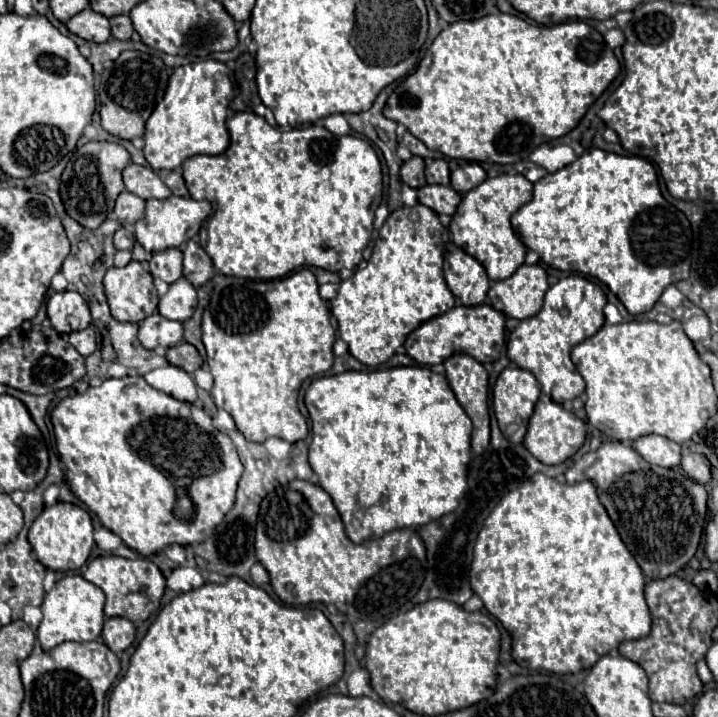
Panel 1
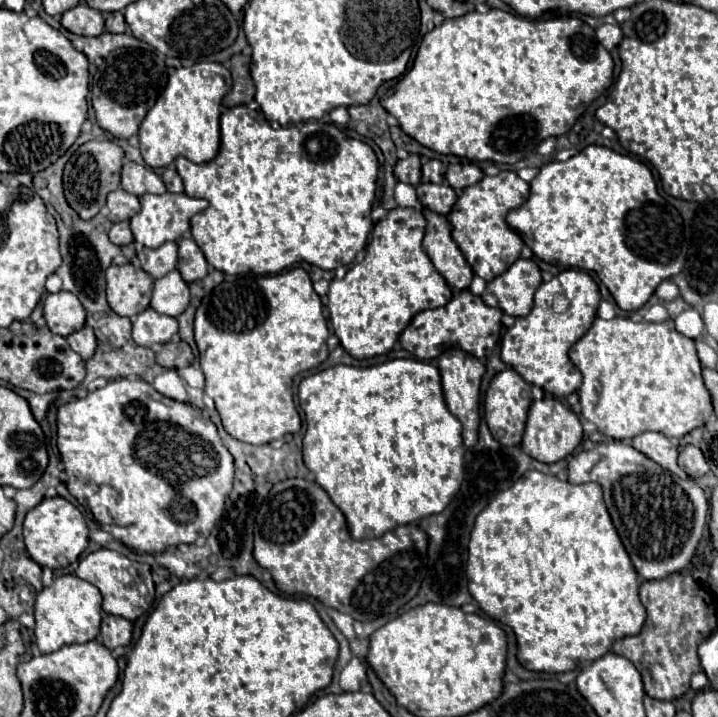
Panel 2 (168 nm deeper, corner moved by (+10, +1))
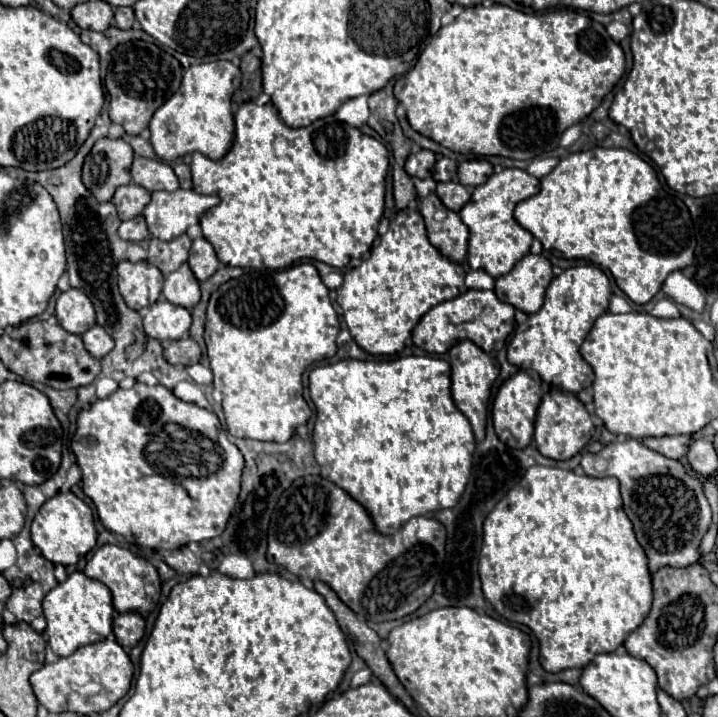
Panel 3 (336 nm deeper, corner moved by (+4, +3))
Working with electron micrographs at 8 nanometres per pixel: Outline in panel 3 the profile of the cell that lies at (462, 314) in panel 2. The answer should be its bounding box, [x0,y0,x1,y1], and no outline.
[412,289,514,355]

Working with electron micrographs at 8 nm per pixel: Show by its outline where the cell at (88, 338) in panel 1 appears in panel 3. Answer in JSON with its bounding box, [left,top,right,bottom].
[82,325,114,359]

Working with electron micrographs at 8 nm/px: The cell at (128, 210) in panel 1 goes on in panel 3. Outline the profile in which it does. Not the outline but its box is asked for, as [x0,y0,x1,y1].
[112,183,150,221]

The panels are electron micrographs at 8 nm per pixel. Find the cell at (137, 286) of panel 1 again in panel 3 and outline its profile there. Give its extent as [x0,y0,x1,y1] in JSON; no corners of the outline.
[116,261,164,311]

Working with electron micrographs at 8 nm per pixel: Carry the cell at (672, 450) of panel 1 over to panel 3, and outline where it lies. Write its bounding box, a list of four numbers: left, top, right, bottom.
[642,435,690,459]

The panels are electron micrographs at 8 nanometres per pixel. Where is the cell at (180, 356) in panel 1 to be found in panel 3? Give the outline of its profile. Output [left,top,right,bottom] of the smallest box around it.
[164,337,200,365]

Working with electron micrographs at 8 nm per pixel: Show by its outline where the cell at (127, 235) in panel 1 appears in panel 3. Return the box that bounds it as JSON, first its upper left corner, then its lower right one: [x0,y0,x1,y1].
[118,215,150,241]

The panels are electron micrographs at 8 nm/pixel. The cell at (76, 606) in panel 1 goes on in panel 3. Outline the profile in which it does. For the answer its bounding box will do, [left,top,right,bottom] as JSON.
[44,571,112,657]

